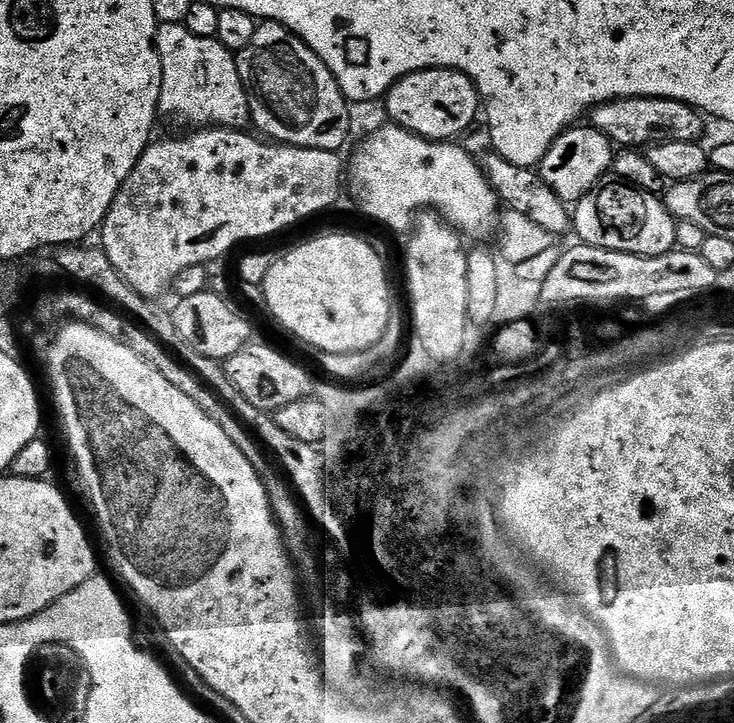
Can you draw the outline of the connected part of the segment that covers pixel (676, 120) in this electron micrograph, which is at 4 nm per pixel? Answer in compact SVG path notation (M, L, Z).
M631 96L621 100L608 100L590 113L591 127L597 128L607 140L620 148L639 149L641 146L670 142L699 141L704 132L705 117L686 102L657 96Z

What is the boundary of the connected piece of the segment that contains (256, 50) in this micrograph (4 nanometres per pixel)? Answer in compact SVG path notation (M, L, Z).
M264 22L257 27L254 42L238 54L236 62L244 89L248 91L248 111L251 123L261 128L265 137L293 148L313 148L339 153L348 140L352 116L348 113L350 102L342 94L334 74L301 36L295 36L285 24Z

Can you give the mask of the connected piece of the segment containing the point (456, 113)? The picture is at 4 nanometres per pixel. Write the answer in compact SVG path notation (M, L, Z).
M431 68L402 77L388 92L386 103L388 103L388 116L392 119L389 121L393 125L410 130L419 136L425 136L428 140L445 142L452 142L460 138L456 136L462 135L475 122L476 115L481 115L482 112L482 101L475 84L469 76L462 72L454 72L451 68Z

